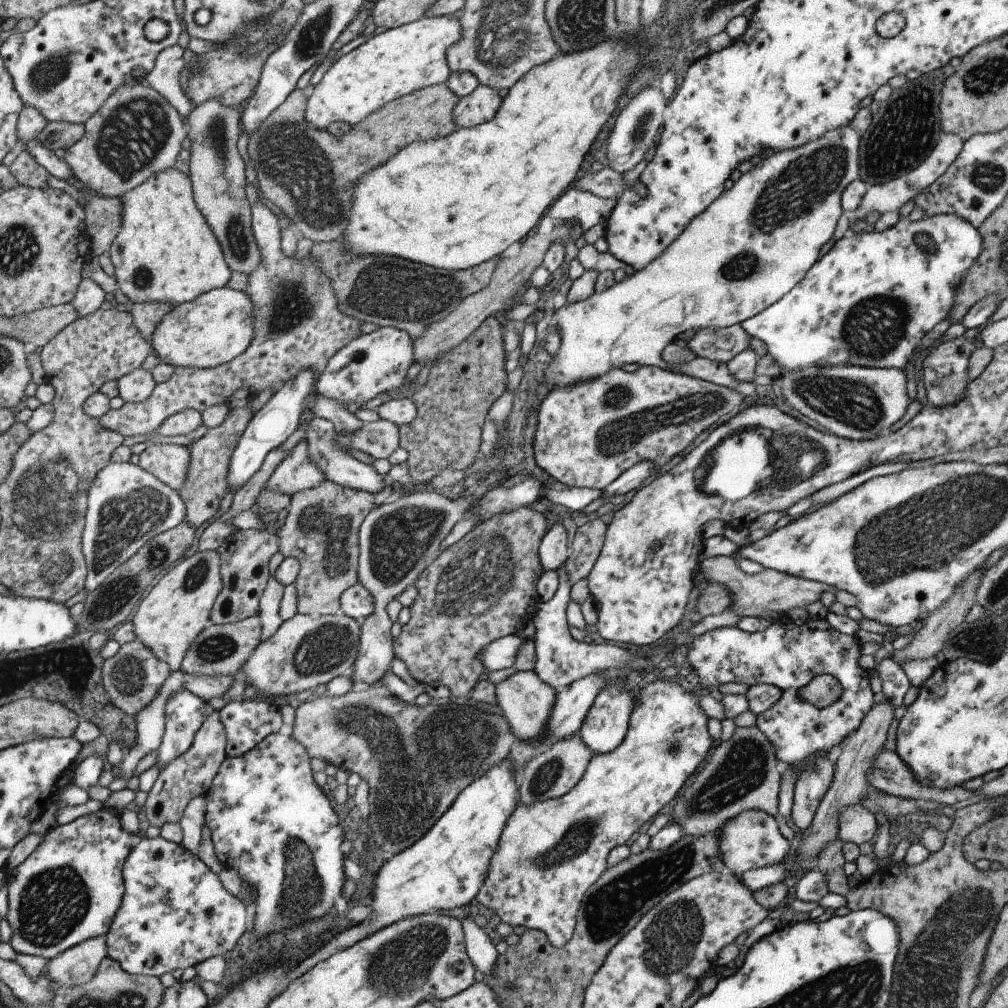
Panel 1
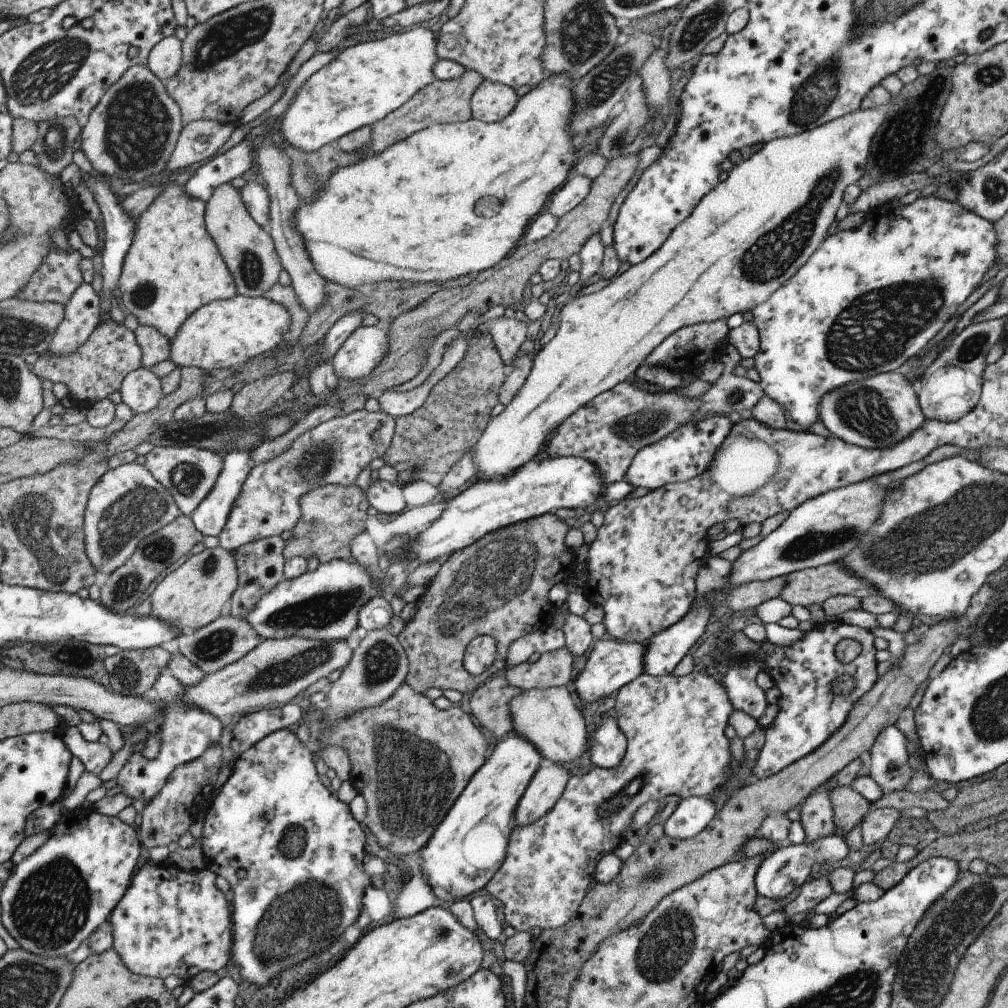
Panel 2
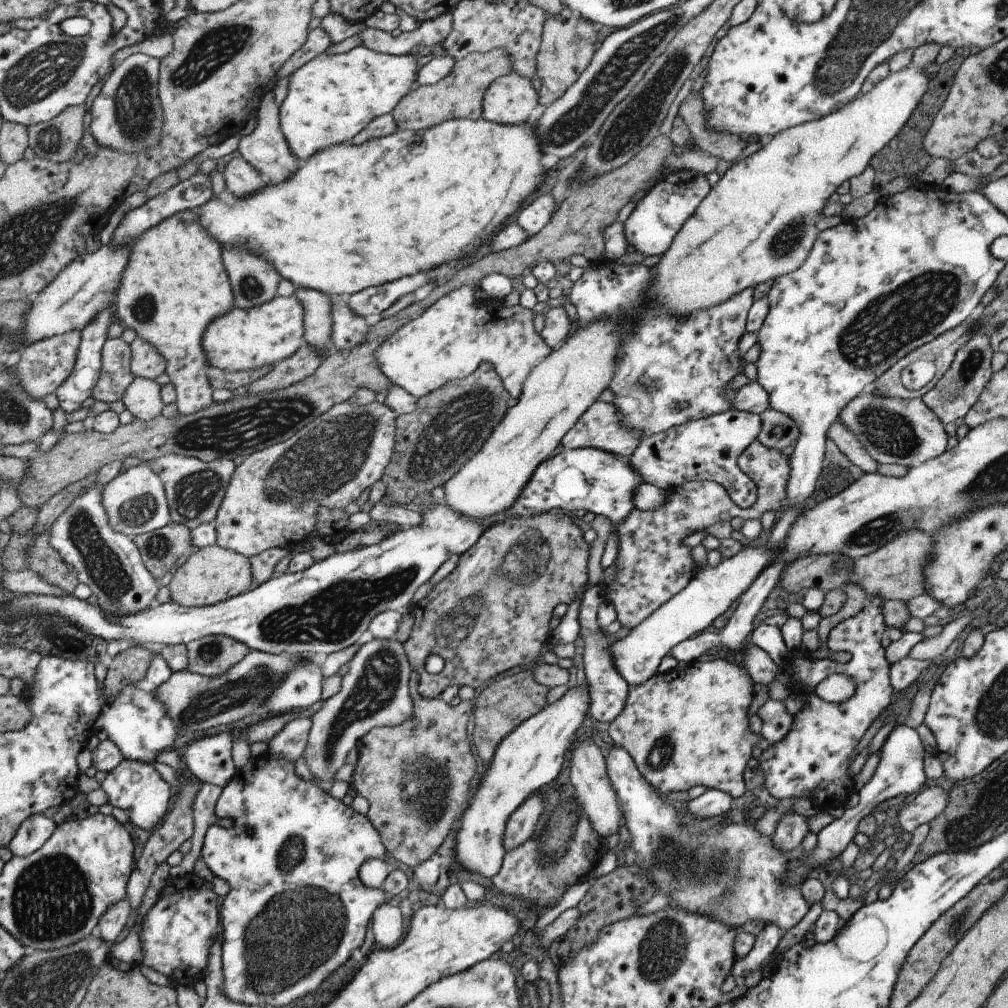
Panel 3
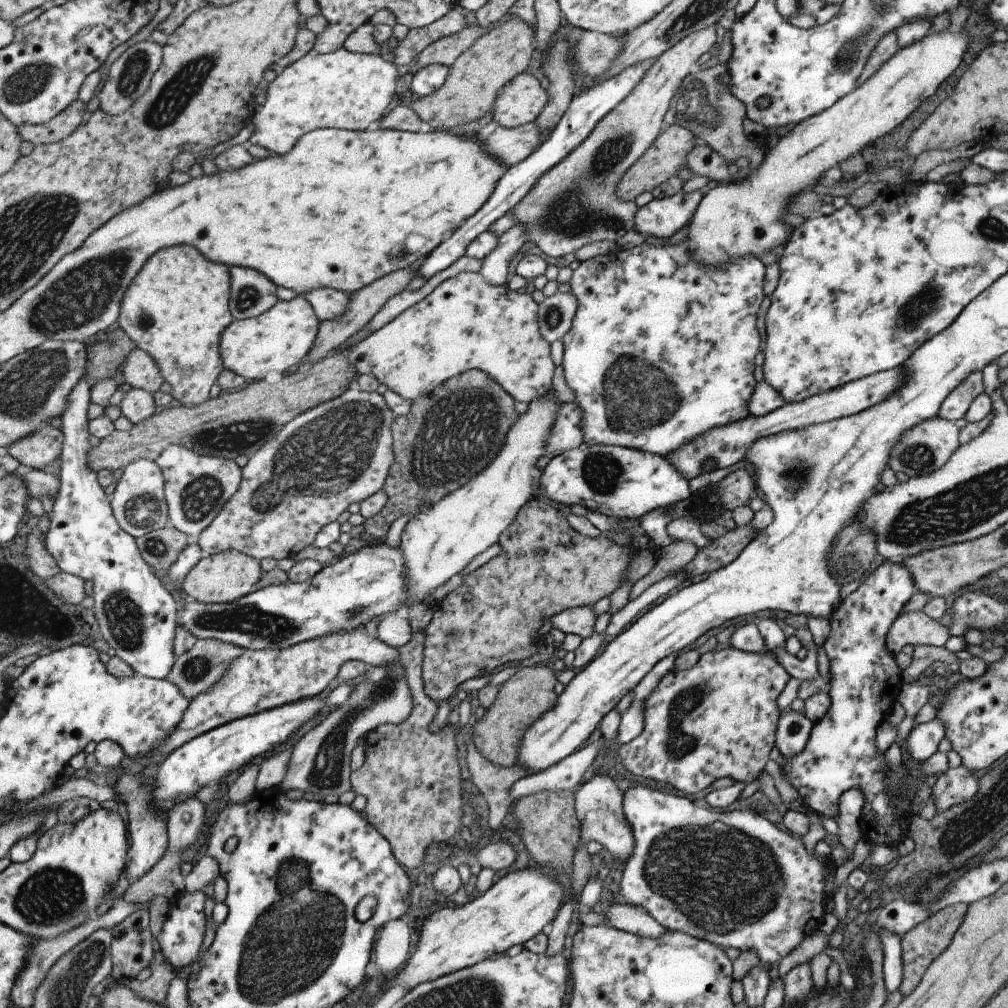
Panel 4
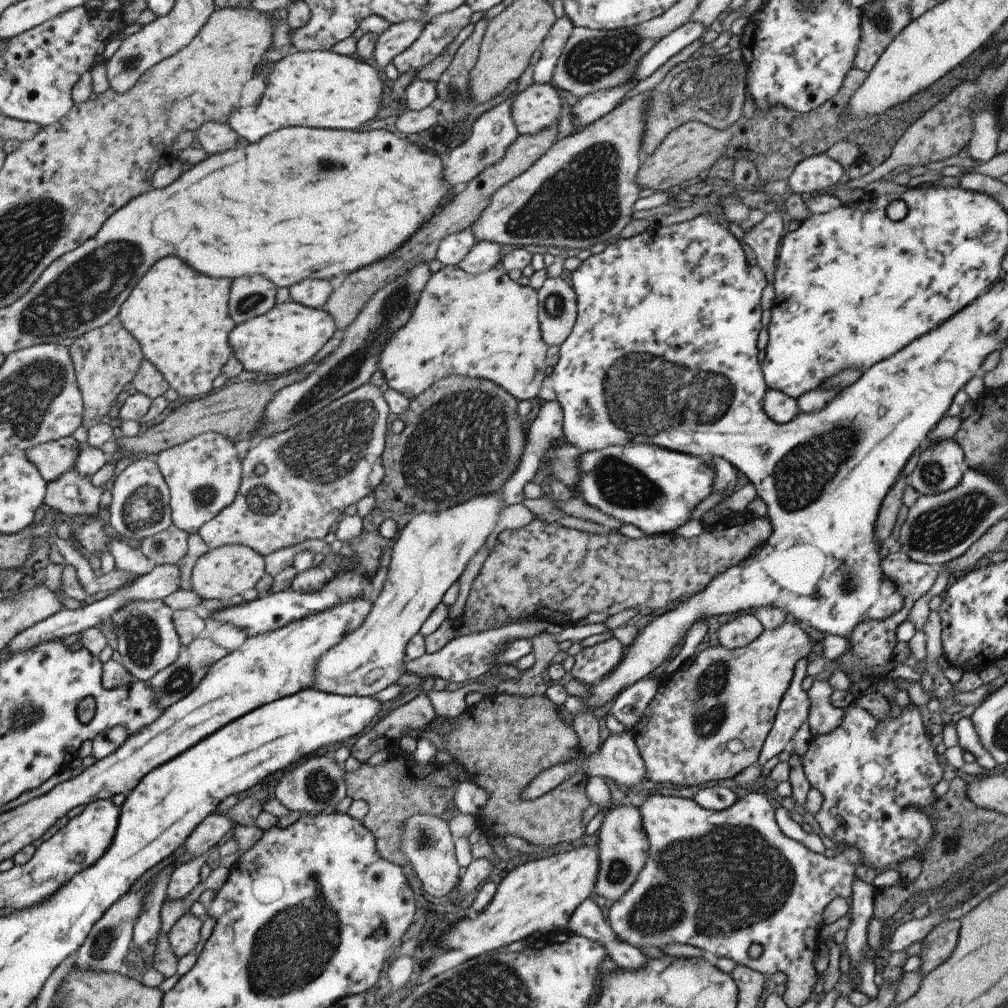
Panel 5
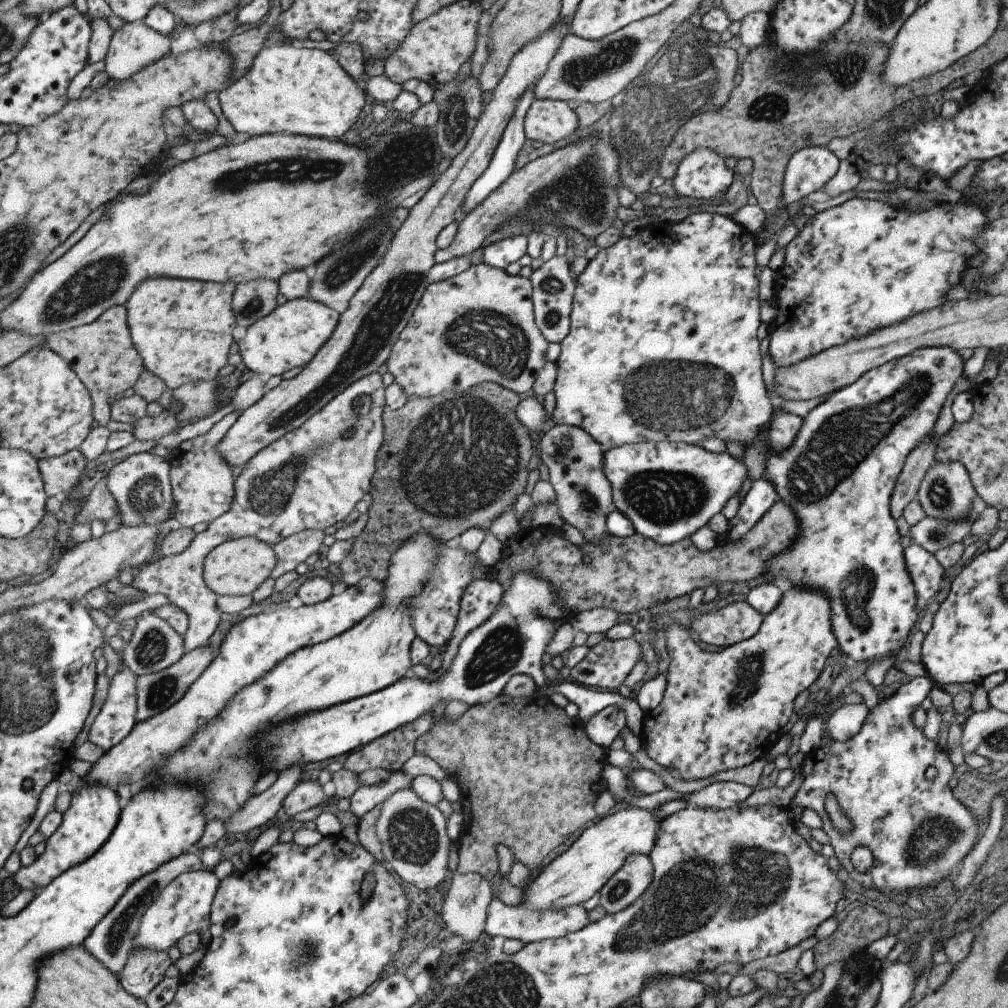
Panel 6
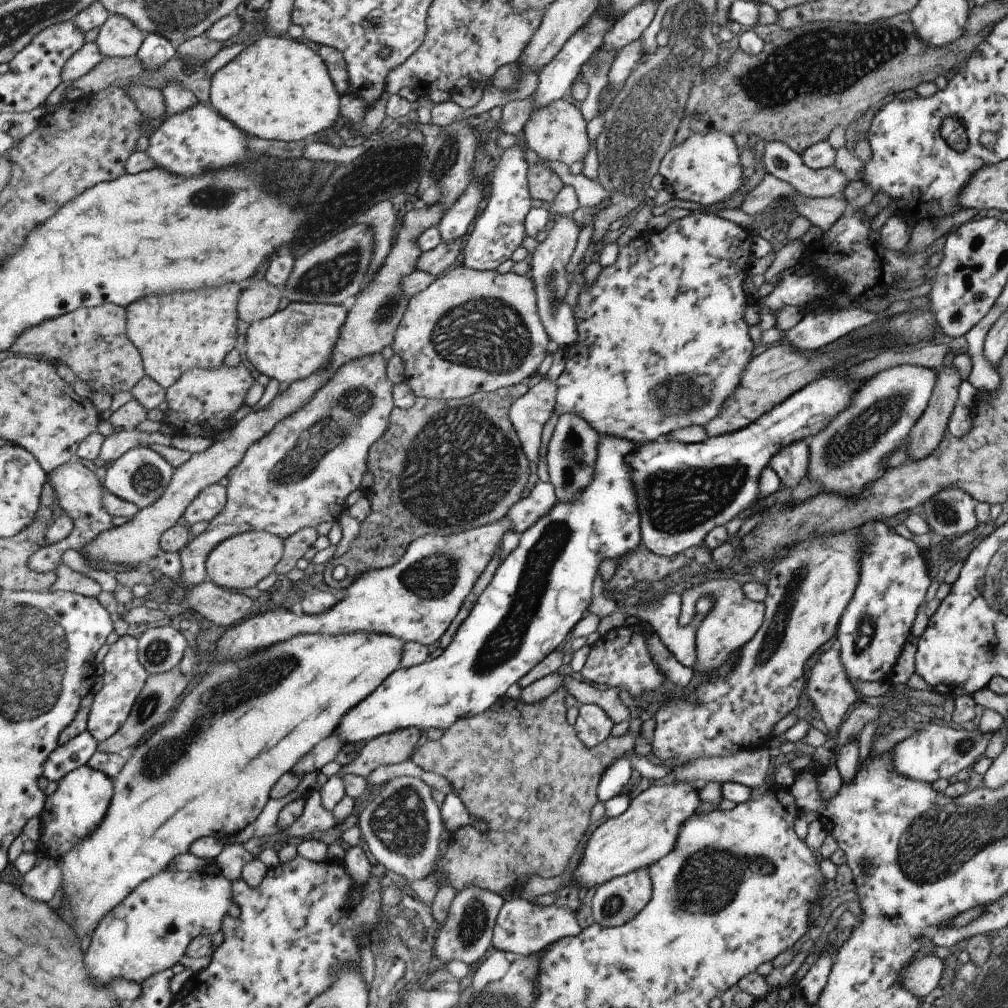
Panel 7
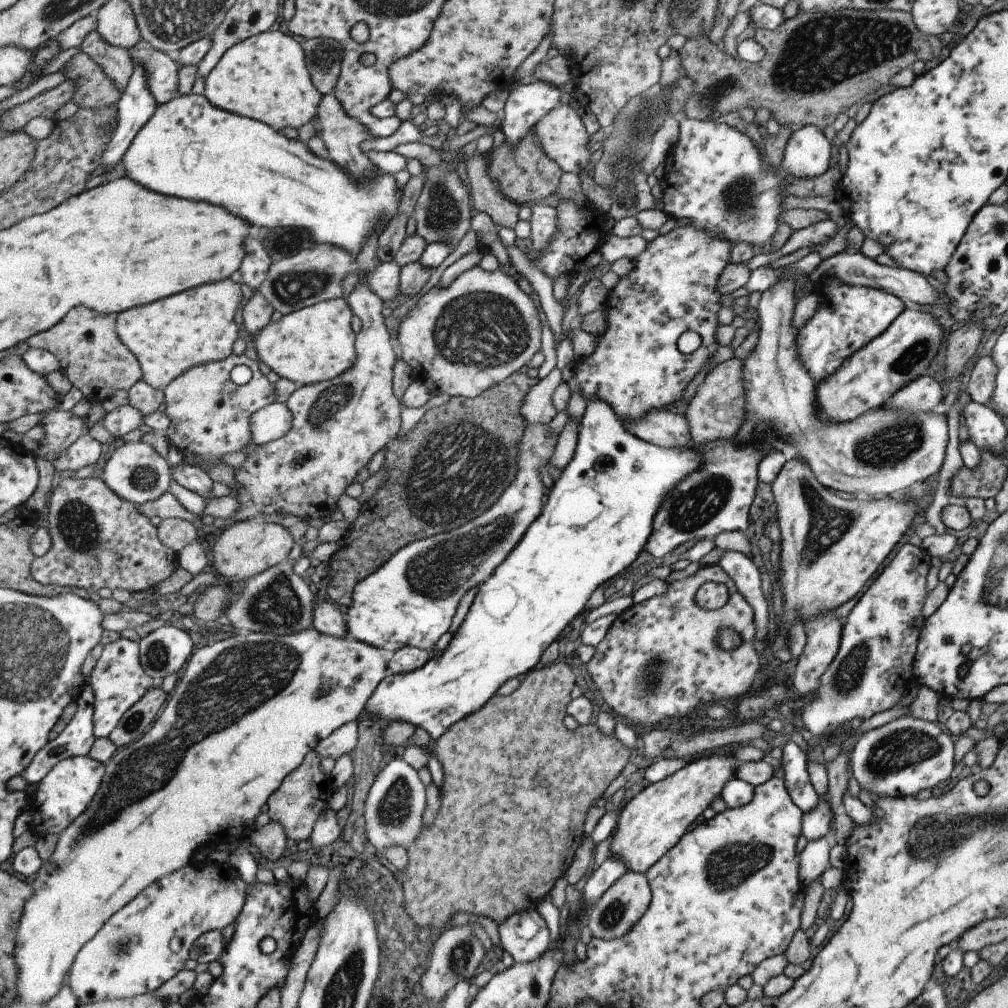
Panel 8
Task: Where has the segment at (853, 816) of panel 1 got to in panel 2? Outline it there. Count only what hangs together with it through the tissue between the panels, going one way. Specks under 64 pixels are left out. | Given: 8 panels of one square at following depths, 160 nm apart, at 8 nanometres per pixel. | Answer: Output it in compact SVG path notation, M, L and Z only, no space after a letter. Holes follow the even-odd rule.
M879 807L876 810L866 811L859 822L861 845L872 846L878 841L885 840L901 815L903 815L901 810L895 810L895 808Z

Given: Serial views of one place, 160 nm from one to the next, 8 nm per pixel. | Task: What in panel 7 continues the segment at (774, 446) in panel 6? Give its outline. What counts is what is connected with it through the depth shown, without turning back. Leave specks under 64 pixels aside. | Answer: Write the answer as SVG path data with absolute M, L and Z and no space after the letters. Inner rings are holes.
M807 440L791 441L769 459L768 467L775 471L782 484L792 490L806 478L807 455Z

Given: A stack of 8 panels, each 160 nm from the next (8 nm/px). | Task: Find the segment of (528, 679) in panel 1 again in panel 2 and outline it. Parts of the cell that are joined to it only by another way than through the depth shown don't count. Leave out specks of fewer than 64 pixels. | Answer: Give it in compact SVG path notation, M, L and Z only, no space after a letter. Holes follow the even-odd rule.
M565 686L545 689L525 689L509 700L513 734L527 738L529 744L539 750L543 761L553 764L579 764L579 759L587 752L589 740L585 736L585 724L580 715L578 704L573 704L573 698Z

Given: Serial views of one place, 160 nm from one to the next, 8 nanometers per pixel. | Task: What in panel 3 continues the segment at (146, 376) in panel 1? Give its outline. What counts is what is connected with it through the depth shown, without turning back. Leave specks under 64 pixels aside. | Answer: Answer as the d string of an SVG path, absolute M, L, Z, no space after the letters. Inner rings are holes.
M132 377L120 400L134 419L145 422L161 415L164 406L160 386L153 379L145 377Z

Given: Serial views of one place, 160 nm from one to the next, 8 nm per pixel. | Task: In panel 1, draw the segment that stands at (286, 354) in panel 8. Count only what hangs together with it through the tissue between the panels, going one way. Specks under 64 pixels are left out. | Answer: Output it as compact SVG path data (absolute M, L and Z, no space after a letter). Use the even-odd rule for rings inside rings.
M215 288L193 301L171 308L152 331L150 347L160 363L173 367L212 369L230 362L247 349L252 338L253 306L249 298L237 290Z

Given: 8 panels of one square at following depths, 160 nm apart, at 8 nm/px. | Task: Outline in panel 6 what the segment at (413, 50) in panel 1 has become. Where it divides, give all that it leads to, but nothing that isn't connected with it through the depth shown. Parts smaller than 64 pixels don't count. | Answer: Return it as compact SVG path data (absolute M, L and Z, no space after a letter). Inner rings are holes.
M283 43L281 46L275 46L272 48L263 47L258 55L255 55L253 59L250 71L245 74L244 77L238 78L233 81L226 89L223 89L218 95L218 101L220 104L221 112L223 116L227 119L227 122L233 126L235 132L239 134L247 134L250 137L259 136L259 134L273 134L277 133L287 133L305 136L317 136L317 138L339 138L341 134L347 132L353 123L360 116L360 113L366 108L369 100L365 94L362 87L358 87L355 83L356 80L351 78L343 69L339 66L336 58L332 54L328 54L327 51L319 49L308 49L305 47L300 47L299 45L293 45L289 43Z

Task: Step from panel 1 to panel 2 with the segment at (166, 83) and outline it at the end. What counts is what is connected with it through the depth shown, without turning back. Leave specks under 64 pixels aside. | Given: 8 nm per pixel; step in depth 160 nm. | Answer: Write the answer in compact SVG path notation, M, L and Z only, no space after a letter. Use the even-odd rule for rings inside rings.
M167 36L149 50L145 65L153 76L165 82L179 70L181 54L180 41L175 36ZM197 120L182 126L165 170L192 168L208 161L227 142L235 128L231 123L207 120Z

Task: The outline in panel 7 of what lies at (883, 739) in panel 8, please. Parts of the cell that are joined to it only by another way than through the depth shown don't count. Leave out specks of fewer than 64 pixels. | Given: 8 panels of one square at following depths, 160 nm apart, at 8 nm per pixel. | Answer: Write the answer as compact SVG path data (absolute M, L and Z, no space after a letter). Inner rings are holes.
M929 725L918 731L895 744L891 748L890 757L892 765L903 776L926 783L935 782L937 778L947 779L962 768L972 766L980 755L983 757L987 744L995 734L995 731L980 732L977 727L969 731L952 725Z

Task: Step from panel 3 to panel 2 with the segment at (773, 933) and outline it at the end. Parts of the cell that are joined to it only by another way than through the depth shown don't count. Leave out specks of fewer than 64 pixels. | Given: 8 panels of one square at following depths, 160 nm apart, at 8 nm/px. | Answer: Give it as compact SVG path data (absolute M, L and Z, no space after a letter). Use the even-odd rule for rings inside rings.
M889 726L885 730L881 730L867 753L869 778L879 787L881 794L905 790L907 782L913 776L907 761L909 754L907 754L906 743L905 736L895 726ZM837 835L825 836L815 840L813 844L792 844L790 842L778 846L757 868L753 880L756 895L763 896L769 900L783 900L789 892L801 886L809 879L807 878L811 867L815 864L841 862L849 850L844 840Z

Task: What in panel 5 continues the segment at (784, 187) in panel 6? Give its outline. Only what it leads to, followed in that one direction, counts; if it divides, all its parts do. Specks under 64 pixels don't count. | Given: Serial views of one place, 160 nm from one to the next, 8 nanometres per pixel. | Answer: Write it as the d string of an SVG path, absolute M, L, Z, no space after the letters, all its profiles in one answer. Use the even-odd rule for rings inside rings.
M824 154L813 155L798 162L786 180L791 193L807 196L833 186L844 170ZM780 208L765 214L765 219L755 224L742 239L755 254L756 265L765 275L767 282L774 279L776 252L786 231L786 219L781 218Z

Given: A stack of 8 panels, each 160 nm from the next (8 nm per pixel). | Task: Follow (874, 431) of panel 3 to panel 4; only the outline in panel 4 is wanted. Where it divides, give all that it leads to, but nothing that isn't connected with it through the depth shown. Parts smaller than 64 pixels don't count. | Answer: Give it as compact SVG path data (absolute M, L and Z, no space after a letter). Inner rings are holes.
M938 416L919 421L918 425L904 430L888 450L888 470L902 471L905 476L914 477L915 475L924 475L940 467L959 446L957 432L958 428L955 427L953 421Z

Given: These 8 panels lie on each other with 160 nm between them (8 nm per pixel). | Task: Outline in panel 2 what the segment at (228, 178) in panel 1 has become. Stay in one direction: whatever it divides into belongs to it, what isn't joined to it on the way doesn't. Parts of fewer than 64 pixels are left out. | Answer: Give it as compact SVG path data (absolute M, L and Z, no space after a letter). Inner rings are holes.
M228 182L217 186L204 203L203 224L233 278L236 293L247 298L261 298L278 282L282 267L273 242L266 229L253 221L241 203L238 190Z

